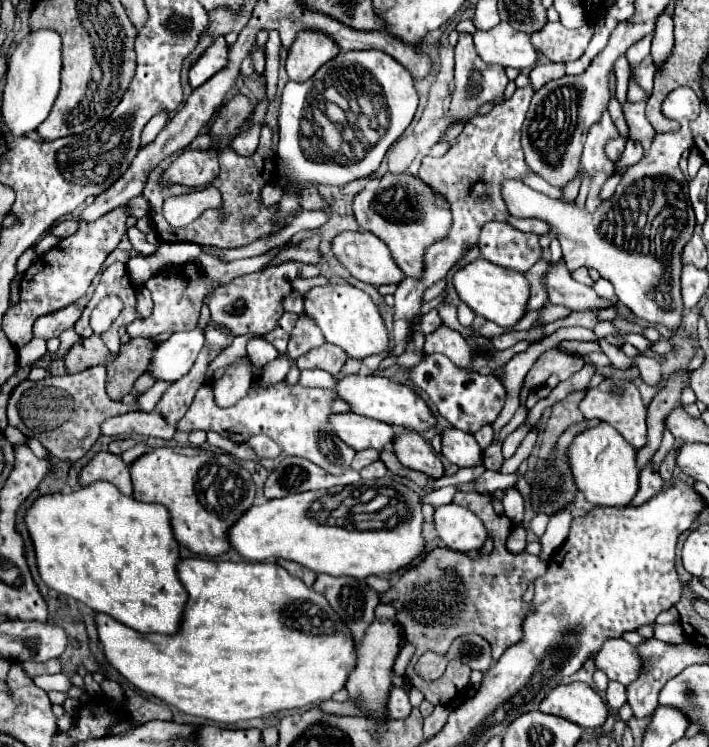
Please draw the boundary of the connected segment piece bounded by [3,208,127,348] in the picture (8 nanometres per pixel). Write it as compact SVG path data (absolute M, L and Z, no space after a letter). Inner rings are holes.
M117 208L95 222L79 222L77 234L61 240L47 254L39 256L37 262L33 262L33 266L29 266L21 282L21 302L17 306L11 306L3 316L3 330L13 346L19 348L33 338L31 328L35 318L61 310L77 302L87 292L93 278L101 270L101 264L117 248L123 234L127 232L125 220L125 210Z

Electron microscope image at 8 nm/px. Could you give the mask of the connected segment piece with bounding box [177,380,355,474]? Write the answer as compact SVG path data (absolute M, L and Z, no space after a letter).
M253 380L247 396L243 396L237 404L229 408L219 408L213 398L213 386L201 386L193 398L191 408L179 420L177 430L191 432L191 430L213 430L233 442L247 442L255 434L265 434L273 438L283 454L301 456L311 460L313 464L321 466L331 474L341 474L349 468L349 462L355 456L355 450L339 440L335 430L329 424L331 402L337 398L335 390L329 388L305 388L301 384L287 384L285 380L261 390L255 386Z

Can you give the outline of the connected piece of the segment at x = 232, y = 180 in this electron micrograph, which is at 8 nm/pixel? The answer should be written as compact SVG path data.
M263 124L261 126L261 138L259 138L259 146L255 150L253 156L245 158L239 156L233 148L231 142L223 144L217 152L219 152L219 178L215 178L215 188L221 192L223 198L223 206L221 210L207 210L203 216L199 216L191 226L185 228L173 228L167 224L167 220L163 218L161 212L161 204L167 196L175 196L175 194L183 194L189 192L191 188L187 186L169 186L167 190L159 186L159 176L155 174L155 178L151 176L153 172L149 172L149 178L145 182L143 188L143 196L147 198L149 206L151 206L151 220L153 220L153 228L157 232L157 236L163 242L193 242L199 246L217 246L217 248L239 248L245 246L257 238L269 236L273 234L273 210L277 210L277 204L273 206L265 206L261 202L261 186L265 186L265 182L273 180L273 170L277 170L277 160L275 160L275 150L273 150L273 142L271 142L273 134L271 130Z

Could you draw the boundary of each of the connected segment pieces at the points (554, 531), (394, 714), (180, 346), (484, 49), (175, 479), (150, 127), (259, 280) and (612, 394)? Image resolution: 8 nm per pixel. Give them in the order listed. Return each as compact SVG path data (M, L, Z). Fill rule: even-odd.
M569 508L551 516L547 532L541 538L541 552L543 552L541 560L543 562L547 562L551 558L551 554L561 546L561 542L565 542L567 534L569 534L569 524L571 524L571 510ZM545 552L549 552L549 554L545 554Z
M393 688L387 702L387 716L395 720L395 718L407 718L409 714L411 714L411 704L407 692L403 688Z
M189 330L177 332L157 344L149 360L149 374L155 382L177 382L177 378L183 378L191 370L203 348L203 340L203 330Z
M501 22L487 32L475 32L473 40L477 54L489 64L525 70L533 68L539 60L539 52L533 48L529 36L513 30L507 22Z
M153 448L149 454L133 462L131 478L133 498L163 504L171 512L171 526L177 542L197 556L221 556L229 552L229 528L237 522L237 518L241 518L241 514L245 514L245 510L249 510L249 506L253 506L255 500L255 484L251 474L229 454L215 454L203 448Z
M165 112L157 114L155 118L151 118L151 122L143 128L143 134L141 134L141 146L151 144L151 142L155 140L155 136L161 132L161 128L167 124L167 120L169 120L169 114L165 114Z
M285 262L279 266L269 266L265 270L259 270L255 274L247 274L241 278L231 280L229 284L217 288L209 296L209 312L211 312L211 322L219 328L227 328L235 336L239 334L267 334L271 332L279 318L283 316L283 298L293 290L291 282L299 276L311 278L319 276L319 266L309 266L309 264L299 264L299 262Z
M603 380L599 386L595 388L589 388L585 398L581 400L579 404L583 416L587 420L601 420L601 422L607 422L611 426L615 426L615 430L621 432L621 436L635 446L635 450L643 448L645 446L645 440L647 440L647 426L645 426L645 404L641 400L641 394L637 390L637 386L633 382L615 382L615 380Z

